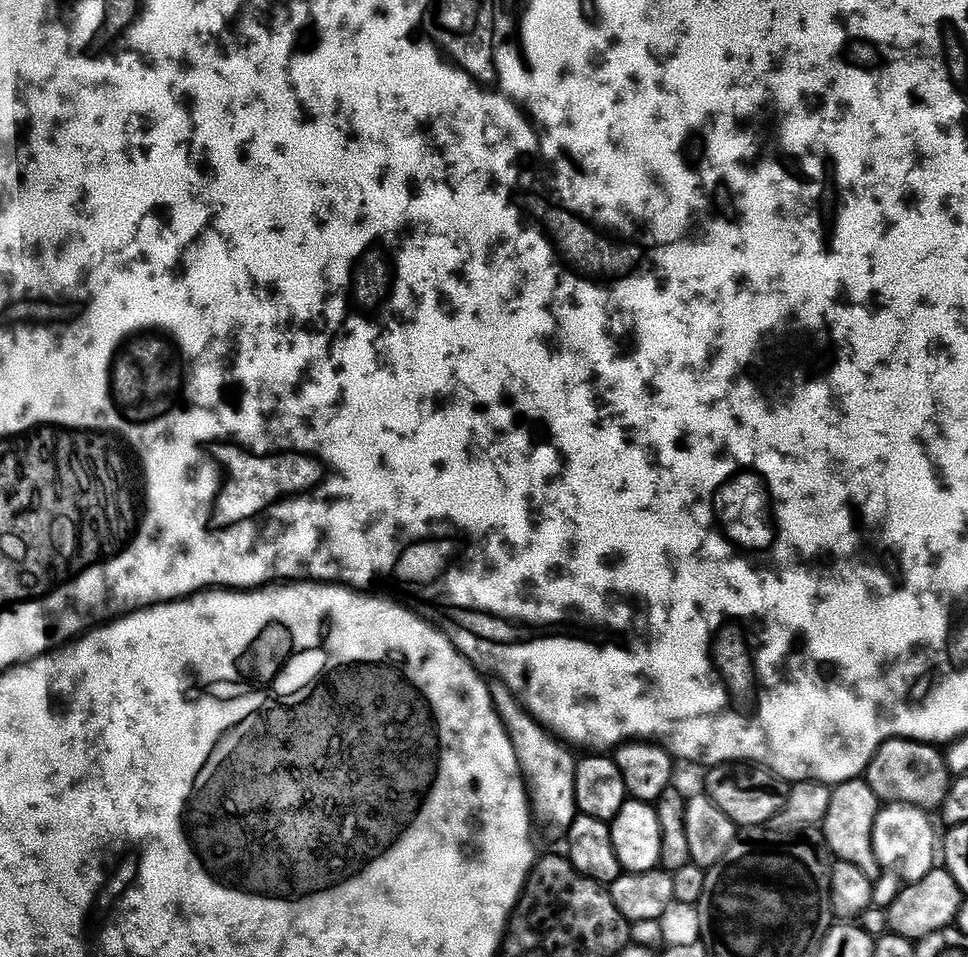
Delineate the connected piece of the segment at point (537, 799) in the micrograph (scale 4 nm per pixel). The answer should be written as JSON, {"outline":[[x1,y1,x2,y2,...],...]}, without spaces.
{"outline":[[501,680,489,681,492,701,495,710,502,718,511,744,518,754,521,771,525,777,530,795,530,806,540,825,546,824,554,833,565,835,574,825,578,817,576,805,576,765,577,759,563,743,560,743,543,725,537,723,520,700]]}

